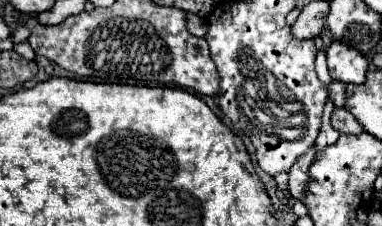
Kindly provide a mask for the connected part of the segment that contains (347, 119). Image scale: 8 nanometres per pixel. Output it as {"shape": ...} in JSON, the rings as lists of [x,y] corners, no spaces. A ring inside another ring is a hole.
{"shape":[[[334,109],[332,111],[332,127],[338,131],[338,133],[346,133],[346,135],[358,135],[362,133],[364,129],[360,127],[360,123],[354,119],[352,113],[348,113],[346,109]]]}

